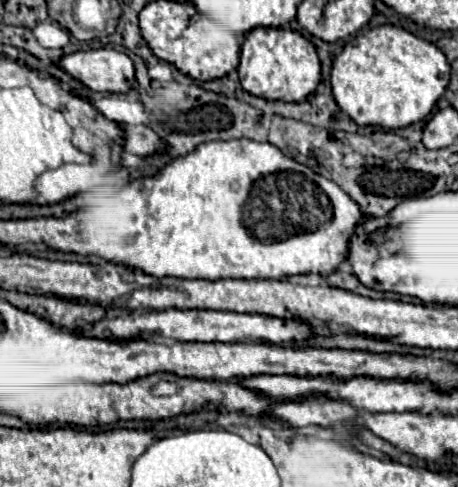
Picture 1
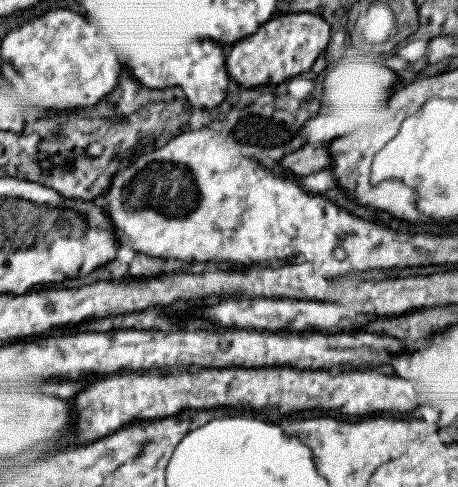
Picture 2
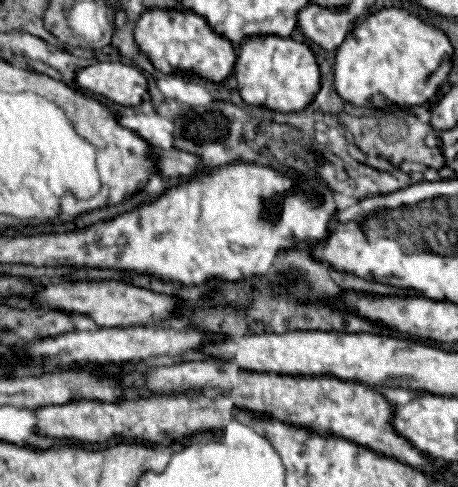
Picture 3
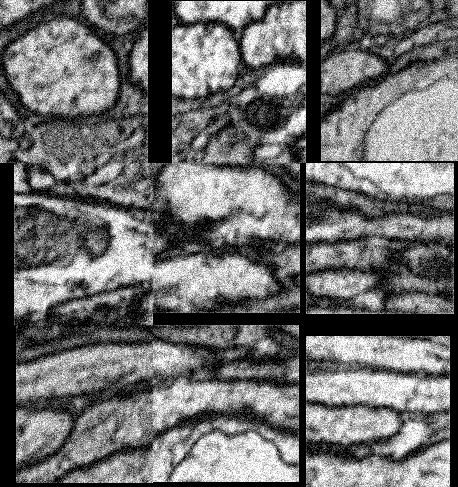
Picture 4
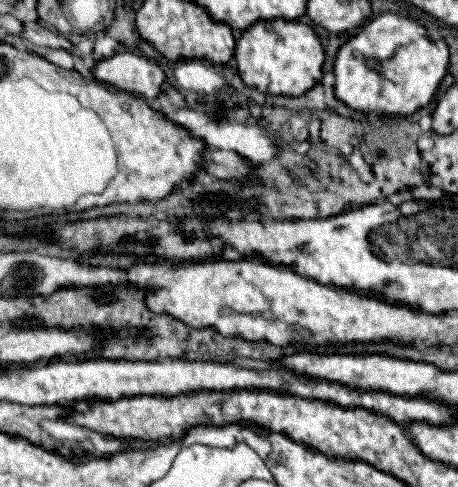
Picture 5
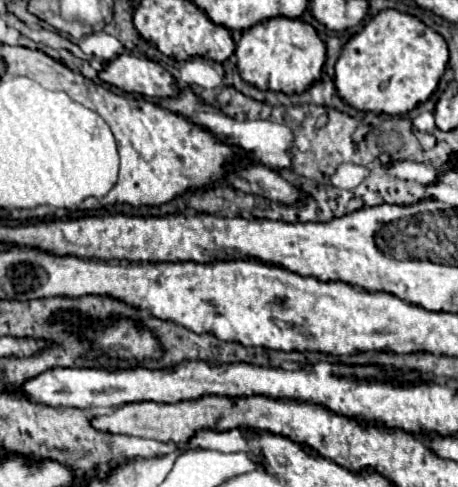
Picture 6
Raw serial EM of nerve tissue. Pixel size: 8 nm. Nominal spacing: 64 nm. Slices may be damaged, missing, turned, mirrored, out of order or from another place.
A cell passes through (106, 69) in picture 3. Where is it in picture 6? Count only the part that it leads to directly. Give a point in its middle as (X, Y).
(139, 77)

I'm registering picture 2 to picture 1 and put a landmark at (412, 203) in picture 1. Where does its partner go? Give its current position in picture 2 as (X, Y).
(36, 190)

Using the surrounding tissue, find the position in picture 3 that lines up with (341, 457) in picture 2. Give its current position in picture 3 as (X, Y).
(104, 481)

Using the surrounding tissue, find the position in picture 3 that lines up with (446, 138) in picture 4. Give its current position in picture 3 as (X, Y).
(23, 151)

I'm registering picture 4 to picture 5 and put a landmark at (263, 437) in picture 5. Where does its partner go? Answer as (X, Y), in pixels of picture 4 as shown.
(187, 431)

